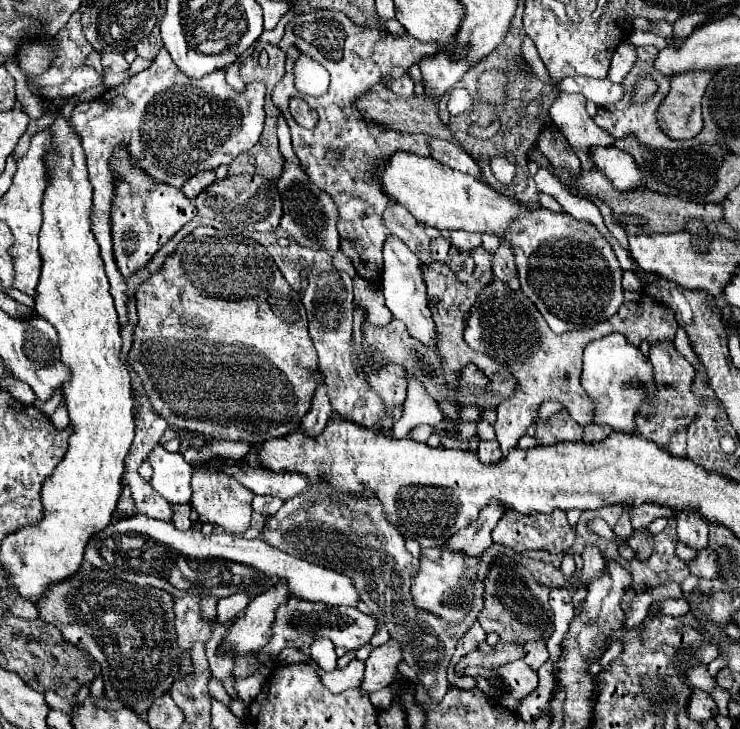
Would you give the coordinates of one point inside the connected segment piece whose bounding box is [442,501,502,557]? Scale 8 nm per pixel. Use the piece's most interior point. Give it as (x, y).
(471, 541)

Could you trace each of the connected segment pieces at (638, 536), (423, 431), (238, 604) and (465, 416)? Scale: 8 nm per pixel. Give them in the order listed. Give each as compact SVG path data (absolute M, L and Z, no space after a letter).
M640 529L640 531L632 531L632 535L628 537L628 545L636 551L636 559L638 561L644 561L644 559L648 559L650 557L650 553L652 553L652 545L654 545L654 539L652 539L654 535L648 531L648 529Z
M420 425L409 433L409 437L415 441L426 442L428 437L439 427L431 427L428 425Z
M234 593L230 597L224 597L224 599L218 599L218 605L216 605L216 625L226 625L228 621L232 621L236 617L236 613L244 611L244 607L248 605L250 597L246 593Z
M468 405L468 407L463 407L459 412L460 420L467 422L478 422L481 418L481 411L476 405Z

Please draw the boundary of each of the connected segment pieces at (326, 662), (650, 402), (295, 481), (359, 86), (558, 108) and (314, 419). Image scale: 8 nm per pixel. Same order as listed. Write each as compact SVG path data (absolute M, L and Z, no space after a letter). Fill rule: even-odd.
M316 637L316 643L310 649L312 649L312 659L318 663L318 667L322 667L324 671L338 669L338 655L330 639Z
M658 341L658 345L650 347L648 355L650 363L654 365L654 379L656 379L656 397L648 397L646 405L640 407L636 415L638 433L650 441L654 441L660 447L668 445L668 437L682 427L688 427L688 423L696 417L698 409L702 407L702 401L690 393L690 383L694 379L694 367L684 359L682 353L674 347L674 341Z
M222 461L222 471L236 477L252 493L274 495L288 501L308 487L308 481L298 473L272 473L266 469L250 469L246 465L236 465L234 461Z
M310 11L296 15L286 25L286 33L278 45L286 51L288 65L284 79L272 93L272 101L282 109L282 115L288 121L292 131L292 147L302 169L318 189L334 199L338 209L338 233L342 239L340 249L352 259L360 277L378 281L382 275L382 245L390 235L382 223L382 211L394 201L382 193L378 181L374 179L374 171L396 151L410 151L430 157L432 147L430 135L398 133L386 125L366 121L358 109L354 109L354 101L370 93L374 85L390 87L388 81L396 81L398 77L406 75L412 65L420 63L424 57L436 55L440 47L434 43L420 43L406 33L392 35L356 27L346 15L336 11ZM300 55L308 55L330 73L330 91L324 97L306 97L296 89L294 63ZM292 97L304 99L318 113L320 121L314 129L302 129L294 121L288 109L288 101Z
M560 93L550 105L550 119L558 125L570 147L578 153L582 169L592 169L588 151L598 145L612 145L614 139L602 131L584 109L586 99L580 93Z
M320 381L318 387L316 387L316 393L312 397L312 407L310 411L304 415L300 427L308 433L308 435L318 435L326 423L328 423L328 417L332 413L332 405L330 405L330 397L328 397L328 389L326 389L326 383Z

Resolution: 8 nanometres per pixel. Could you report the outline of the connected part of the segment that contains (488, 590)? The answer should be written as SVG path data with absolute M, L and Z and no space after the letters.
M500 555L492 561L484 585L484 609L478 615L478 623L486 633L496 633L500 641L534 641L548 639L554 631L554 615L548 603L550 589L540 585L532 573L510 555Z

